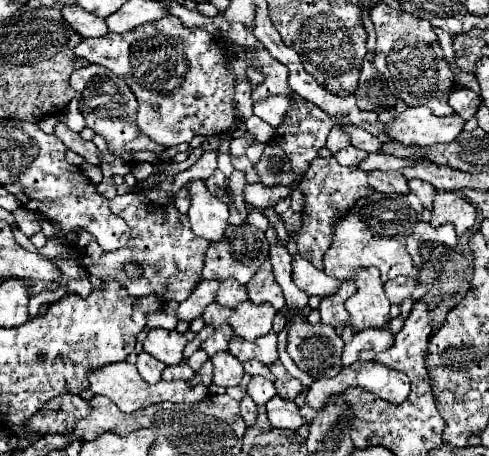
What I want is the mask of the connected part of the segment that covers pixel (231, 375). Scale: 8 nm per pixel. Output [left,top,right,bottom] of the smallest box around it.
[210,351,244,387]

